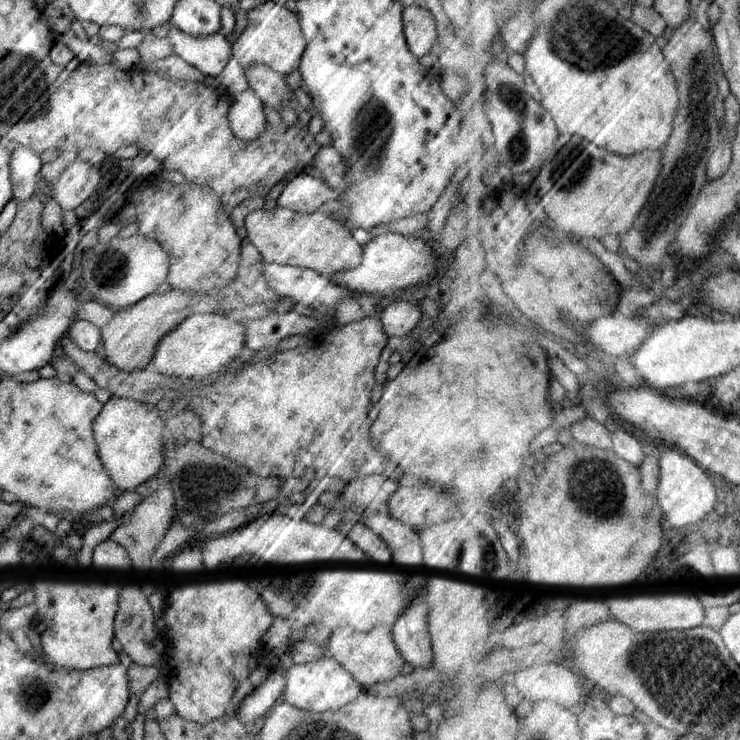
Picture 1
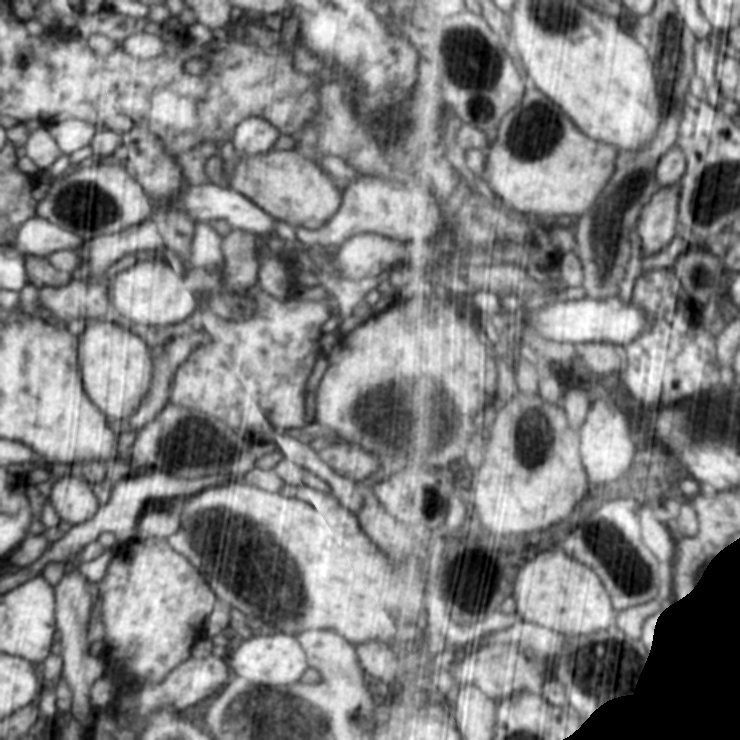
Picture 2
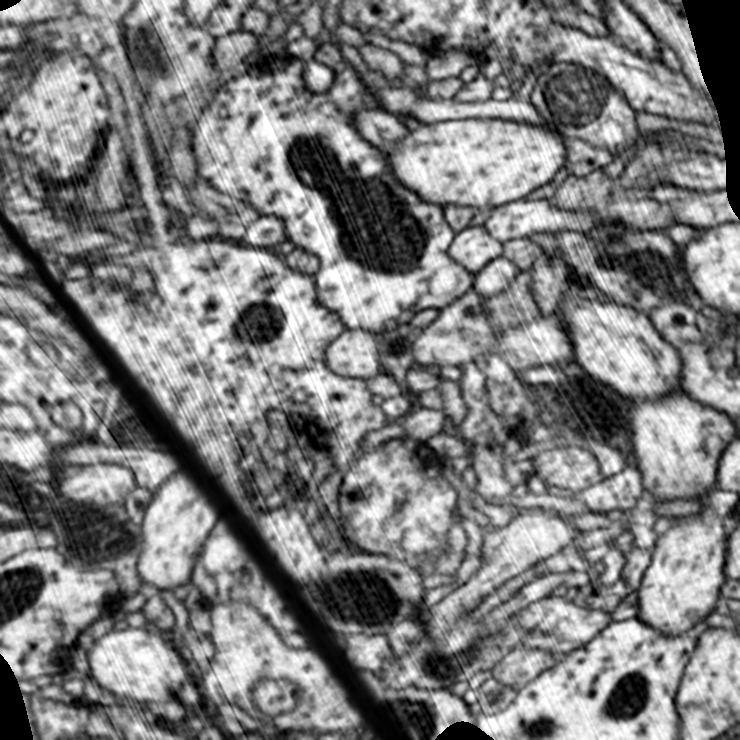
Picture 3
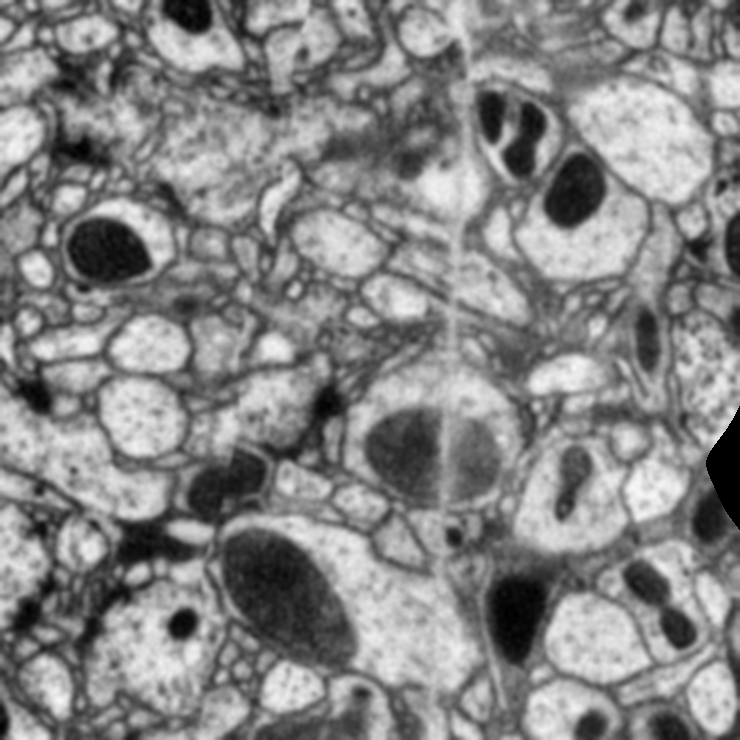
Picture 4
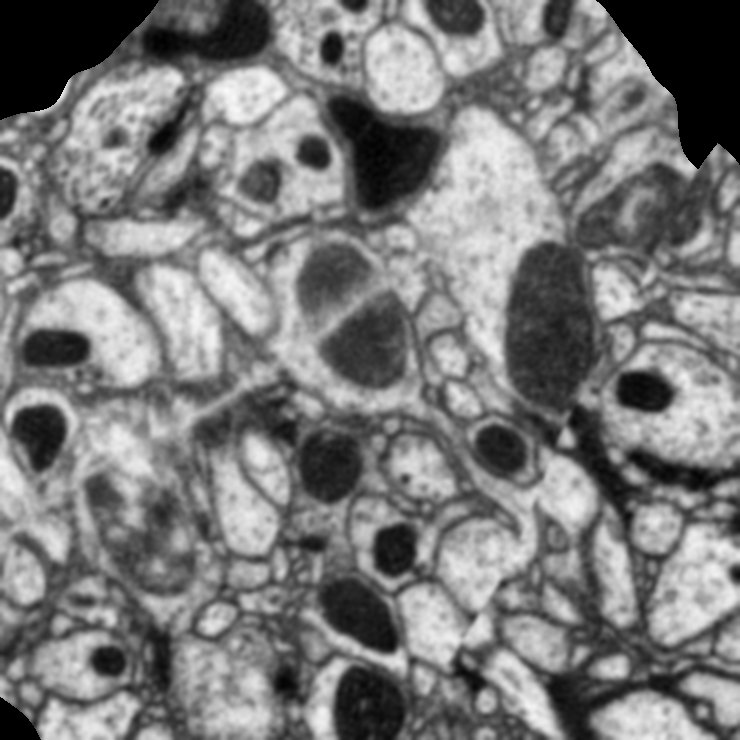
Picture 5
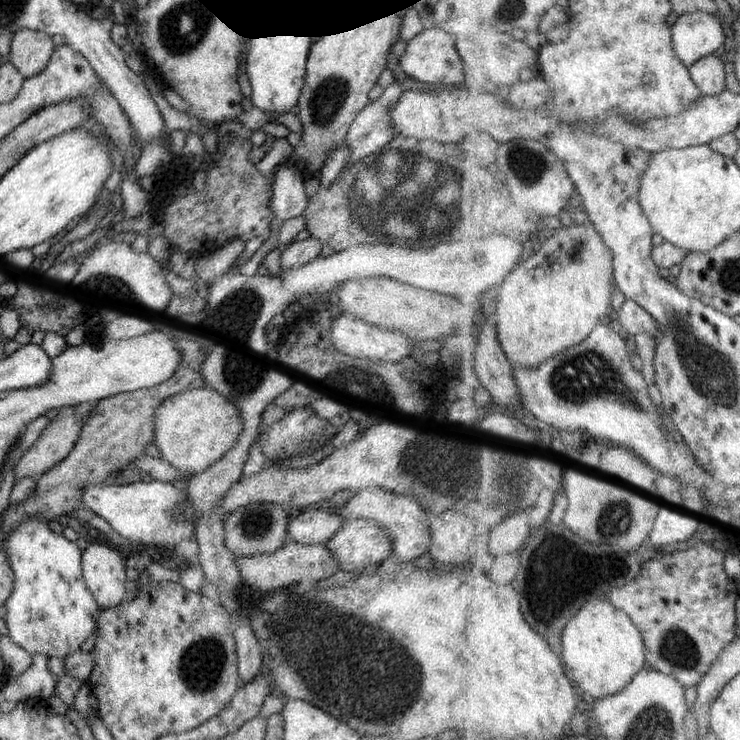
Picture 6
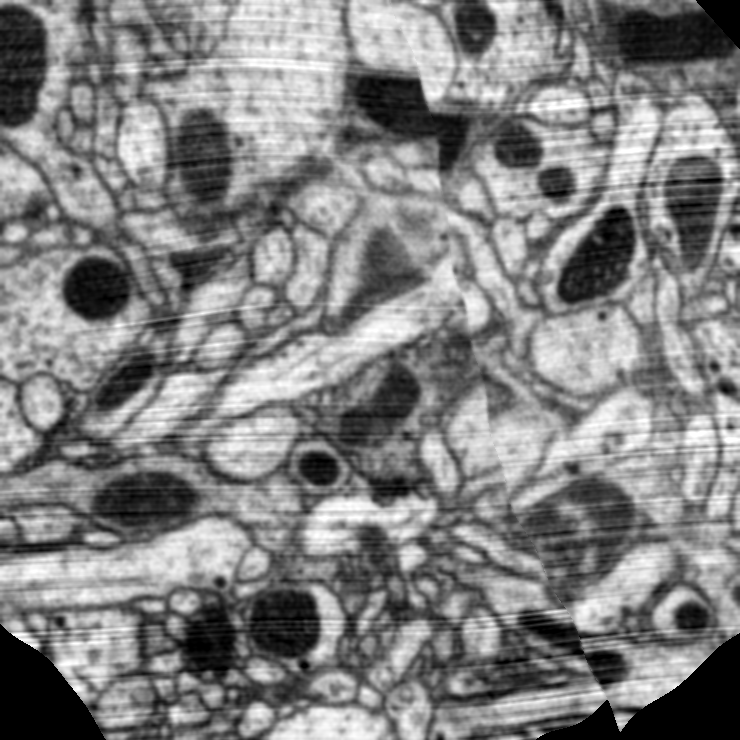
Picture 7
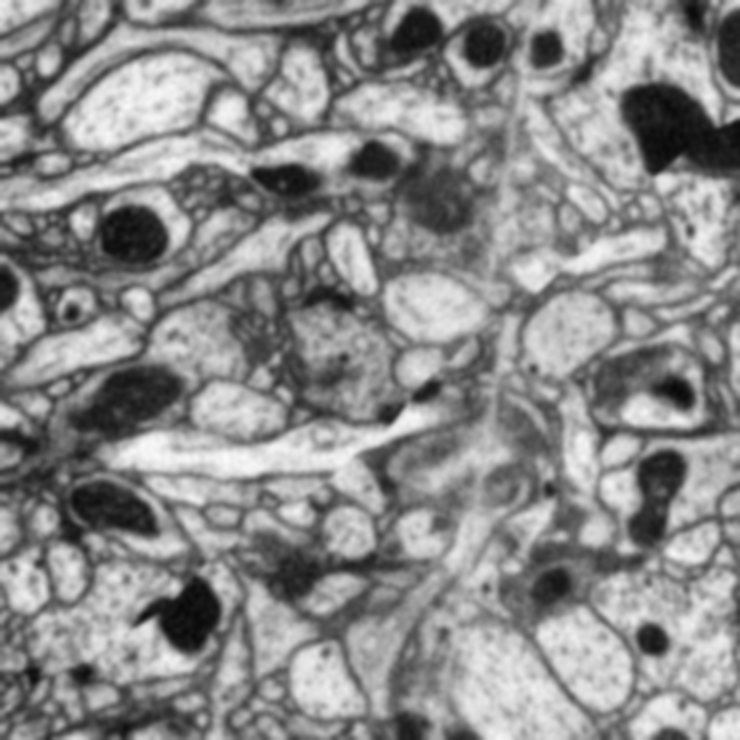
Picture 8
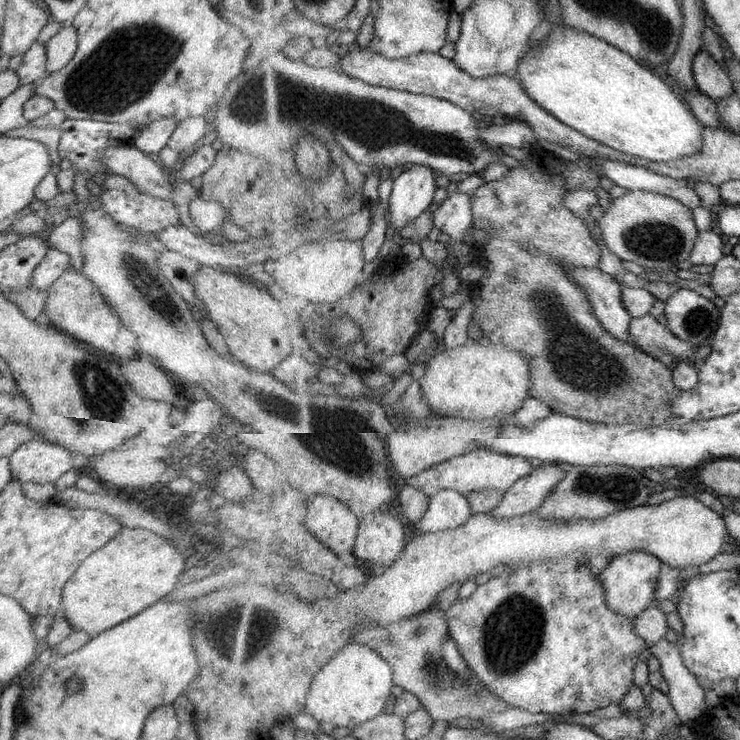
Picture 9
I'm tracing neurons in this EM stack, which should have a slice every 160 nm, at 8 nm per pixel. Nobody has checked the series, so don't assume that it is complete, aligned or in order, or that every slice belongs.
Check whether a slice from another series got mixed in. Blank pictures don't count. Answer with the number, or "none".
3

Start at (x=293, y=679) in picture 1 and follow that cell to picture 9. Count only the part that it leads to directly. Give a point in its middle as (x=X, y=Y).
(x=356, y=684)

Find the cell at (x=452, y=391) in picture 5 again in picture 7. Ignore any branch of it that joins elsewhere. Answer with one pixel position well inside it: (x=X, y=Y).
(x=256, y=303)

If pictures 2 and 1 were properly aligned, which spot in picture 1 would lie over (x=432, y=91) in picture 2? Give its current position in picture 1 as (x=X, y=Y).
(x=474, y=143)

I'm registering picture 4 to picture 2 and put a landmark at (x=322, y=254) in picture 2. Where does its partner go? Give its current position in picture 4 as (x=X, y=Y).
(x=344, y=301)

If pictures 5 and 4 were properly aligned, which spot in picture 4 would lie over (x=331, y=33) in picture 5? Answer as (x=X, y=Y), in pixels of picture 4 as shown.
(x=658, y=588)

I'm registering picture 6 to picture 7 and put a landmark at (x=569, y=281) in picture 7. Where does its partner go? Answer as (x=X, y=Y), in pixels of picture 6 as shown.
(x=570, y=390)

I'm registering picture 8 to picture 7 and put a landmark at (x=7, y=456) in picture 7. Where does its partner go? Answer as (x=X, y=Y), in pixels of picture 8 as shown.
(x=17, y=519)

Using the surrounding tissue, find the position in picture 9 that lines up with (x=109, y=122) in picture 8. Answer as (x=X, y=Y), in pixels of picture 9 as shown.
(x=672, y=142)

